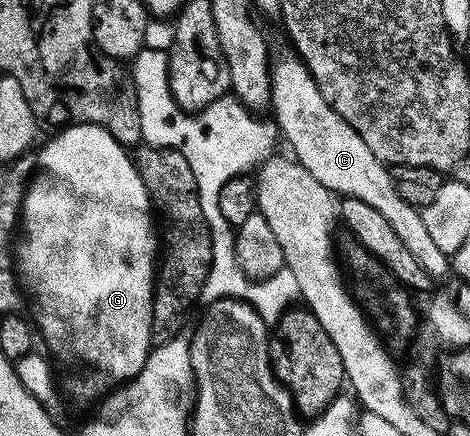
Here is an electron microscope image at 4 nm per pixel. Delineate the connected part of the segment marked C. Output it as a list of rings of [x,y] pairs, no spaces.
[[[297,57],[282,58],[272,66],[269,105],[274,106],[272,118],[277,123],[281,137],[294,151],[293,157],[324,188],[333,190],[335,195],[349,196],[356,200],[364,200],[364,204],[372,204],[376,212],[380,212],[388,224],[404,242],[404,247],[412,252],[419,262],[420,268],[426,270],[431,279],[437,280],[451,273],[452,266],[448,255],[436,248],[436,240],[424,228],[422,211],[417,206],[408,204],[400,192],[396,192],[393,173],[385,162],[376,160],[364,140],[360,140],[360,132],[352,128],[333,110],[320,96],[318,85],[307,70],[305,62]]]

